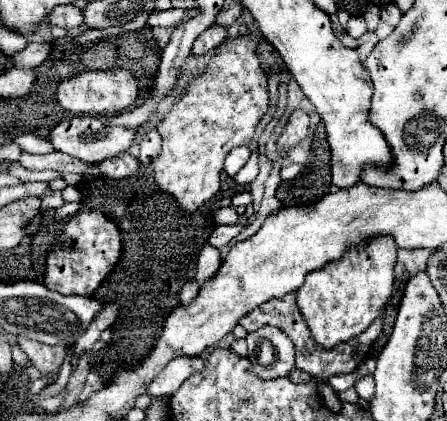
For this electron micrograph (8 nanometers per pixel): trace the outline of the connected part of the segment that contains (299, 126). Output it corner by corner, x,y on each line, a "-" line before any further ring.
294,110
276,142
278,150
288,152
296,148
308,136
308,130
310,130
310,116
304,110

